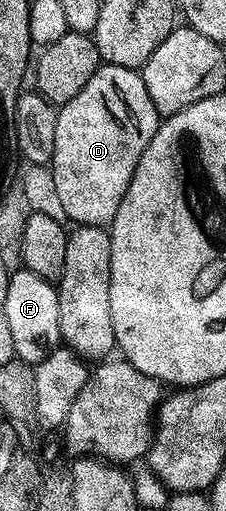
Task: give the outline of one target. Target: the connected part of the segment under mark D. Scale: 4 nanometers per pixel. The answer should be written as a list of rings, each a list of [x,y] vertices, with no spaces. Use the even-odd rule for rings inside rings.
[[[101,64],[90,83],[74,99],[59,106],[51,168],[69,222],[101,227],[111,223],[130,179],[134,179],[138,159],[154,139],[161,120],[143,76],[137,70],[117,65]]]

